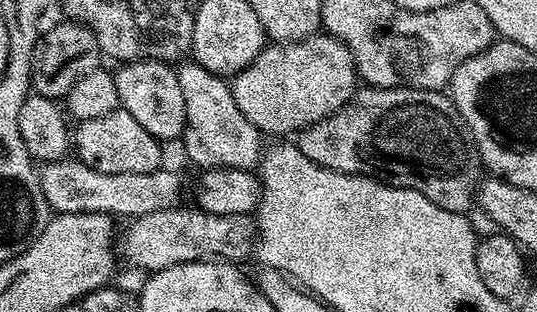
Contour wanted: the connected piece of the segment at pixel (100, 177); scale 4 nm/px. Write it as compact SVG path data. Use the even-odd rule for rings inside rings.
M78 159L48 161L38 170L41 191L47 205L60 213L109 213L116 218L137 218L149 215L149 211L174 209L180 204L183 181L168 167L154 169L141 175L109 175L97 171Z

